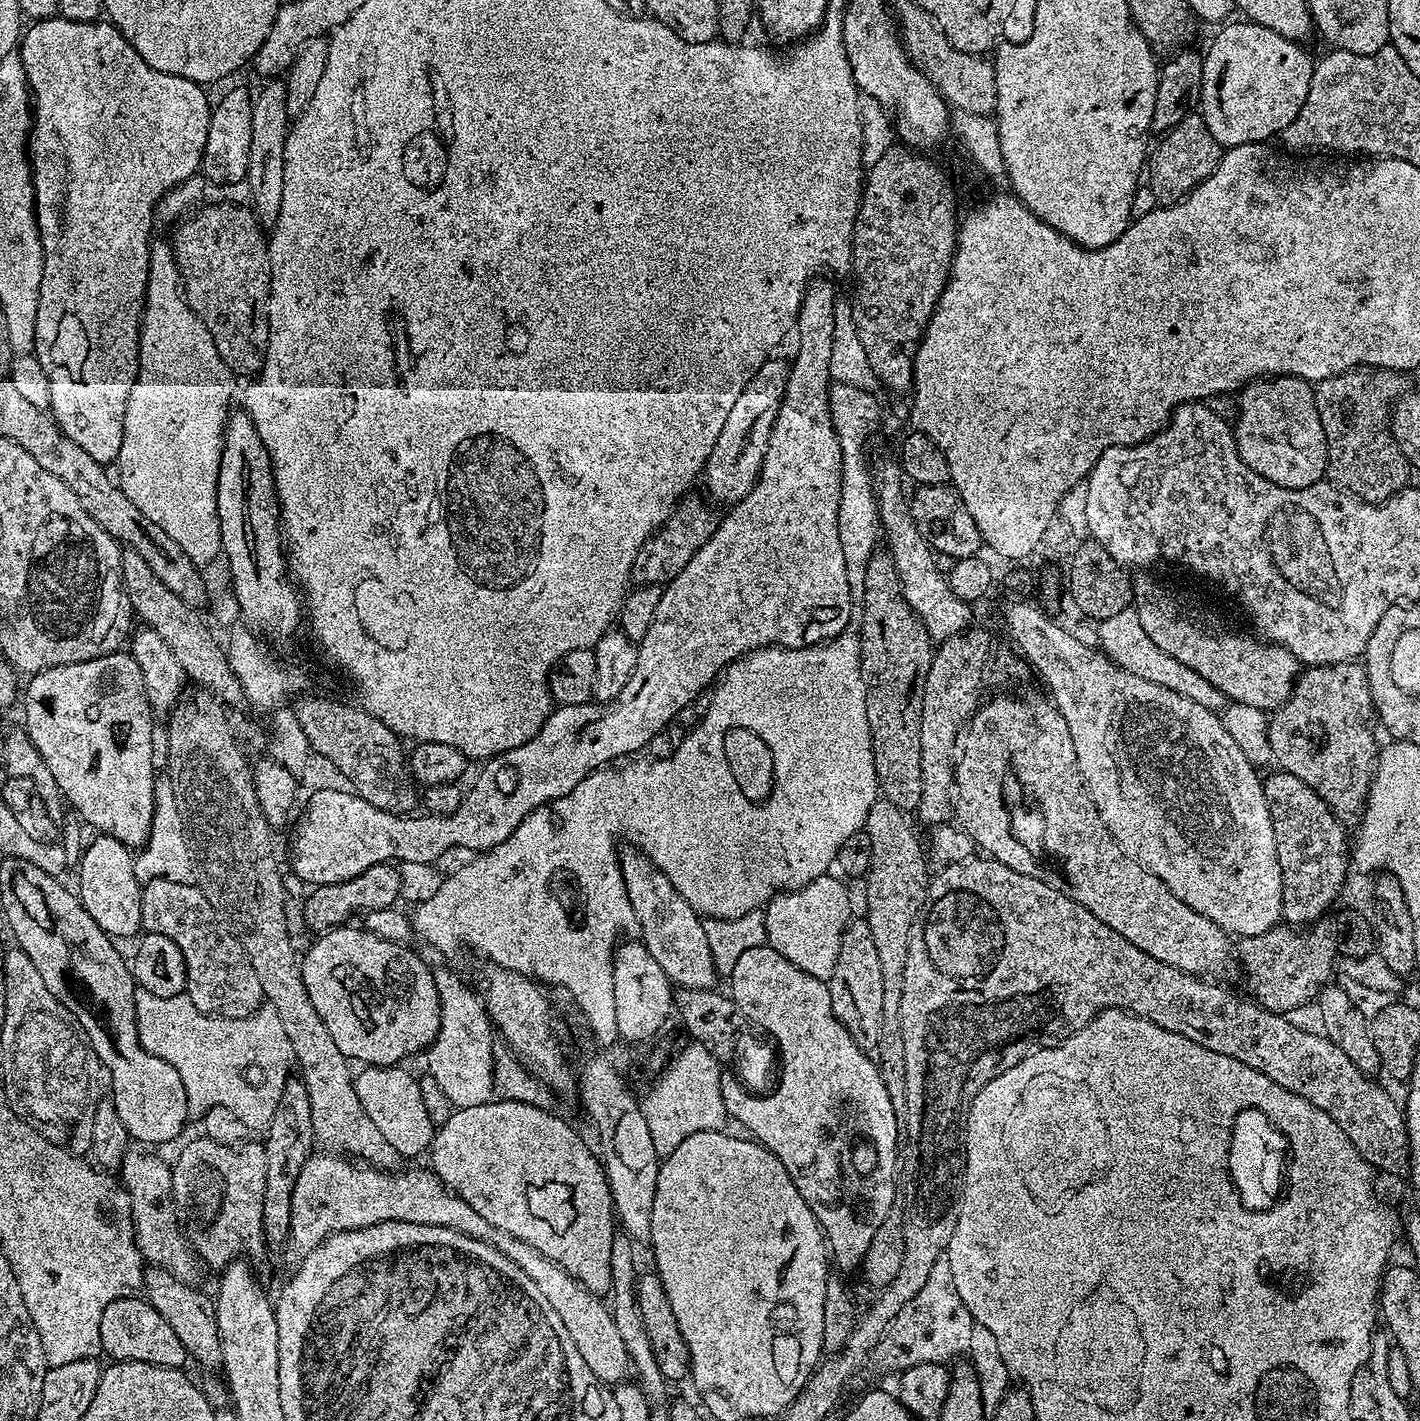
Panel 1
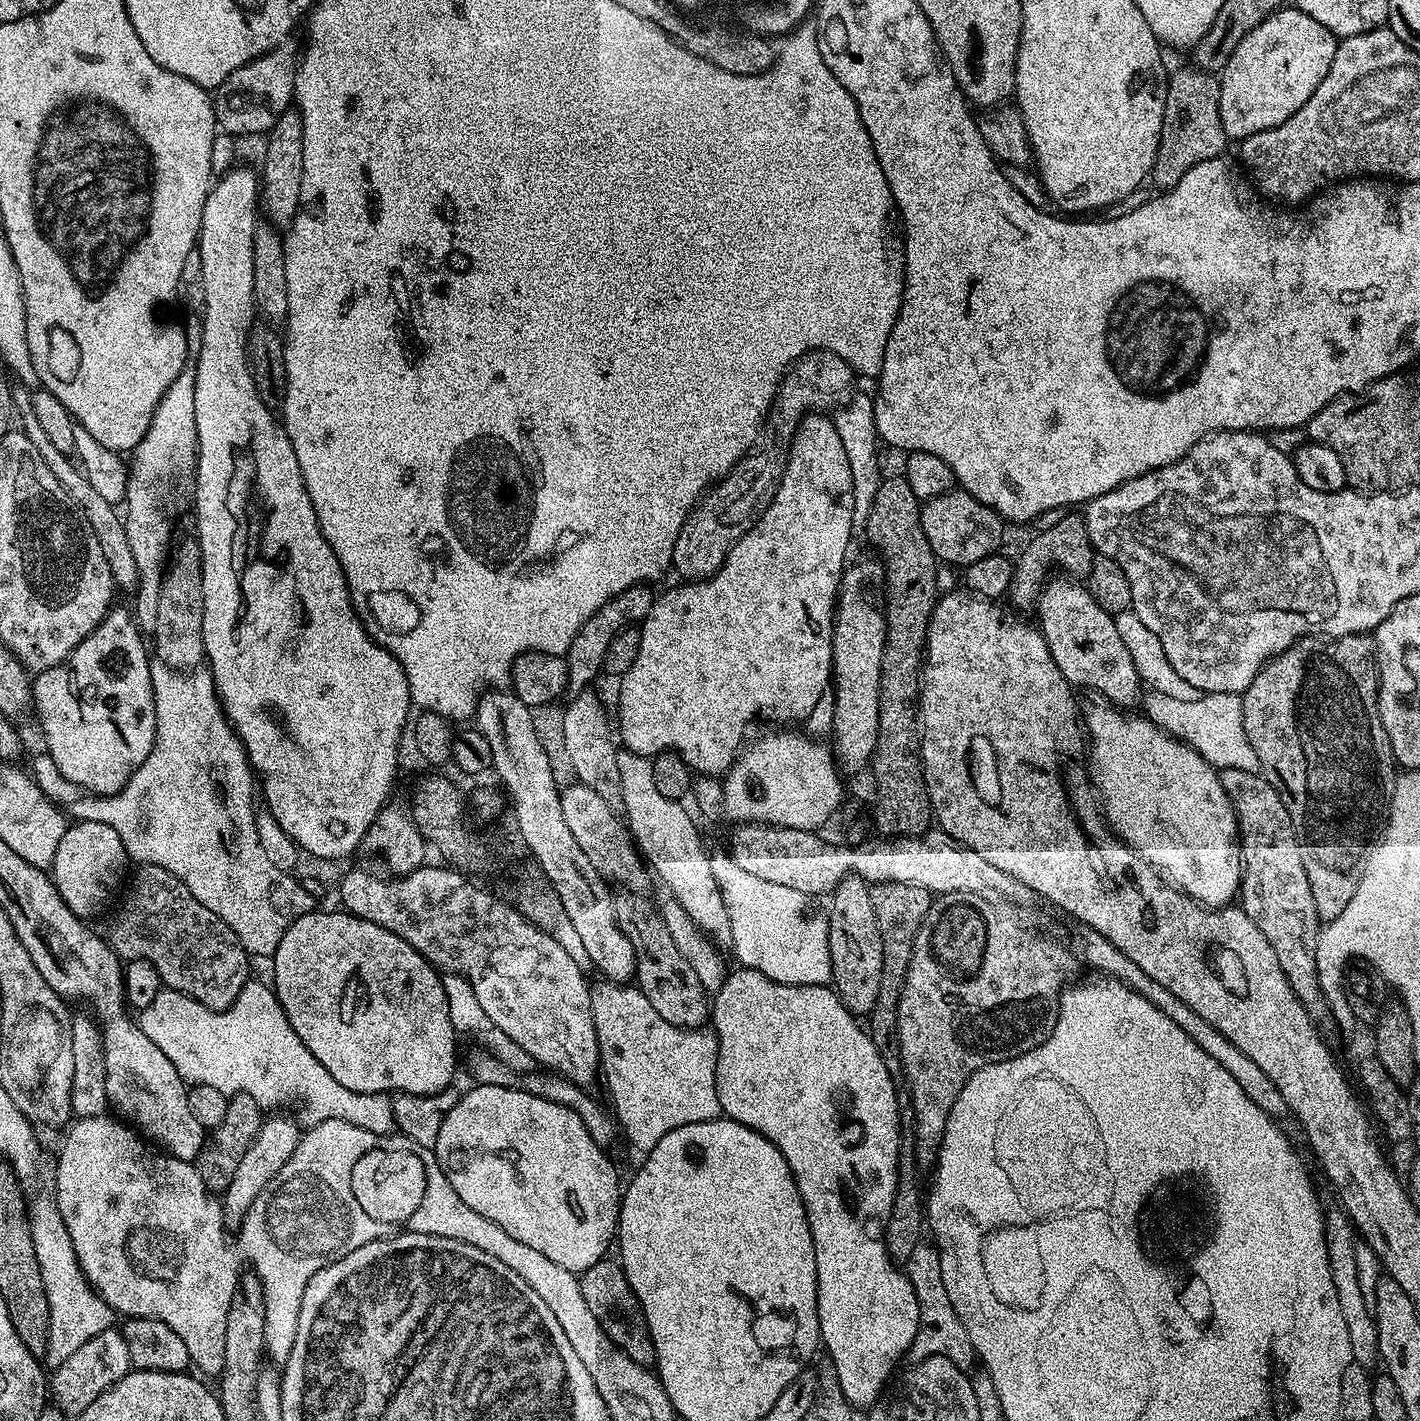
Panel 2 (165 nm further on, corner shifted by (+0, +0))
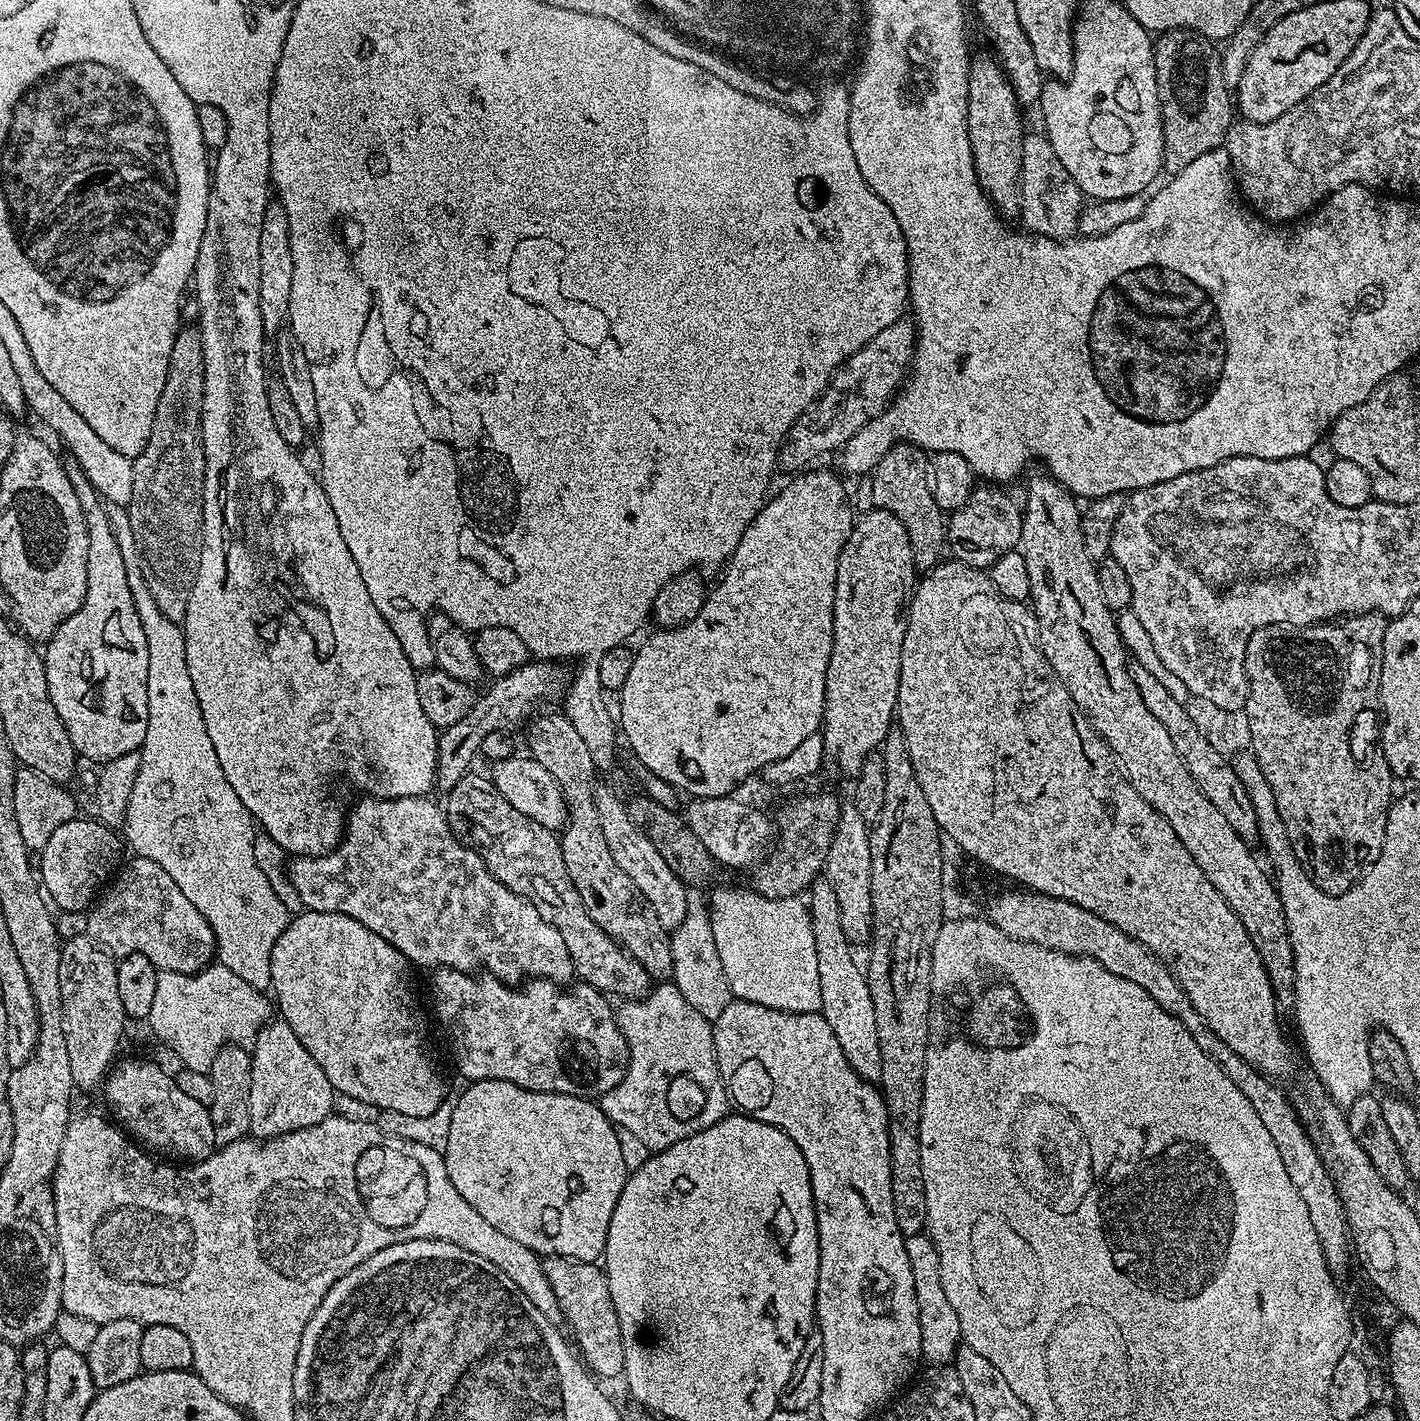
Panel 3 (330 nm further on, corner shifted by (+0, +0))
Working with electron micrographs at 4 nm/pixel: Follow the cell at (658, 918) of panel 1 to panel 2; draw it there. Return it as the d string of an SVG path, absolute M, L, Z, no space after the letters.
M572 782L568 789L565 787L561 791L560 802L562 818L566 818L566 826L570 826L578 846L582 846L582 854L590 858L594 870L598 870L600 877L607 880L609 885L621 884L620 888L629 893L647 893L650 888L650 884L648 886L649 869L637 848L632 833L618 815L617 809L611 808L601 796L594 794L594 790L590 790L585 784L579 782Z

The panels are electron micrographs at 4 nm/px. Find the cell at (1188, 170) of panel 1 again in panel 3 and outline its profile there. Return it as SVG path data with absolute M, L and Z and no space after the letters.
M1172 28L1169 32L1159 33L1155 37L1154 66L1158 82L1158 102L1164 131L1163 171L1175 174L1186 170L1194 158L1202 158L1210 150L1221 147L1228 136L1228 130L1234 123L1234 100L1230 89L1222 78L1221 53L1217 45L1205 36L1192 32L1189 28Z

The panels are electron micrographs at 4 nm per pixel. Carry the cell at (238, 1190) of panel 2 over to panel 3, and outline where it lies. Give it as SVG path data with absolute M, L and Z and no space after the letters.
M282 1018L273 1019L256 1033L251 1045L252 1077L250 1078L250 1126L251 1135L257 1140L274 1140L277 1136L285 1136L291 1132L298 1132L303 1128L314 1126L326 1117L333 1115L332 1096L334 1089L330 1086L330 1078L322 1074L322 1066L310 1058L310 1050L298 1042L298 1034L290 1030L290 1026Z

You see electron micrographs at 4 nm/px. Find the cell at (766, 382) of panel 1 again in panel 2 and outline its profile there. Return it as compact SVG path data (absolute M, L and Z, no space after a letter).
M830 350L807 352L801 360L796 361L788 369L780 384L780 389L776 391L776 399L772 401L772 408L768 411L766 435L763 437L762 443L755 450L749 452L744 459L737 462L736 467L724 475L723 480L716 481L715 485L700 497L699 502L692 509L692 513L686 518L672 551L671 567L676 568L680 578L688 582L712 579L712 575L722 566L722 562L726 562L726 554L730 554L733 546L760 521L762 514L770 506L770 502L782 482L782 474L788 465L788 451L792 445L792 436L804 421L804 417L811 412L824 414L829 410L836 410L851 403L854 397L852 379L854 379L854 373L848 361Z

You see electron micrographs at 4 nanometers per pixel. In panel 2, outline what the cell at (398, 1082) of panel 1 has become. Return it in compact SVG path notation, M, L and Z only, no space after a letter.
M314 1056L304 1076L308 1076L308 1096L284 1096L284 1100L276 1100L276 1103L280 1108L300 1104L302 1108L300 1120L305 1127L309 1128L324 1121L338 1120L361 1126L371 1133L389 1135L395 1129L393 1101L385 1093L360 1094L357 1091L347 1090L346 1086L342 1086L331 1077L330 1072Z

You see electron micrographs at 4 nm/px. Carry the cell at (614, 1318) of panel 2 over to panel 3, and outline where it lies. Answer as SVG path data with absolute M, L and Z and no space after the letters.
M545 1256L542 1263L550 1291L558 1298L563 1323L568 1323L567 1331L570 1336L572 1331L571 1339L574 1344L576 1339L575 1347L588 1371L608 1380L623 1377L626 1354L622 1354L622 1329L618 1326L618 1313L614 1310L614 1298L610 1298L610 1286L603 1267L596 1262L566 1256Z

